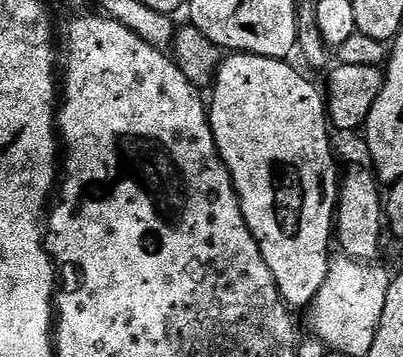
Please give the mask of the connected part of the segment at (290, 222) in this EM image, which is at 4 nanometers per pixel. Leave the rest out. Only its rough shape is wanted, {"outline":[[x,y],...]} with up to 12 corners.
{"outline":[[231,52],[208,101],[250,234],[295,310],[332,260],[324,93]]}

